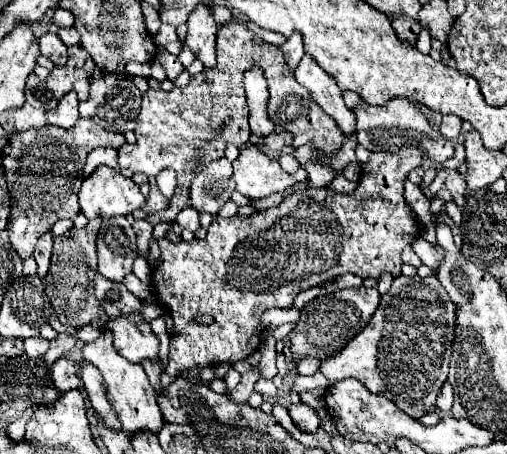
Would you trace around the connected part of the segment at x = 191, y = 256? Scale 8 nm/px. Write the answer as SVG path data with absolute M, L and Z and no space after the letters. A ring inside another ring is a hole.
M403 147L399 153L371 153L369 163L361 169L359 187L351 195L335 193L327 187L309 189L309 193L285 197L277 207L255 211L251 217L215 217L207 239L193 239L189 243L171 243L167 237L159 239L161 259L151 275L151 283L179 333L171 337L167 375L177 377L183 369L195 365L233 365L247 359L259 349L263 311L273 307L289 309L305 289L323 285L343 273L355 273L363 279L377 279L383 273L401 275L401 251L421 233L419 219L403 199L403 183L407 173L421 165L421 155L417 147ZM199 313L213 315L215 321L211 325L197 325L195 317Z

